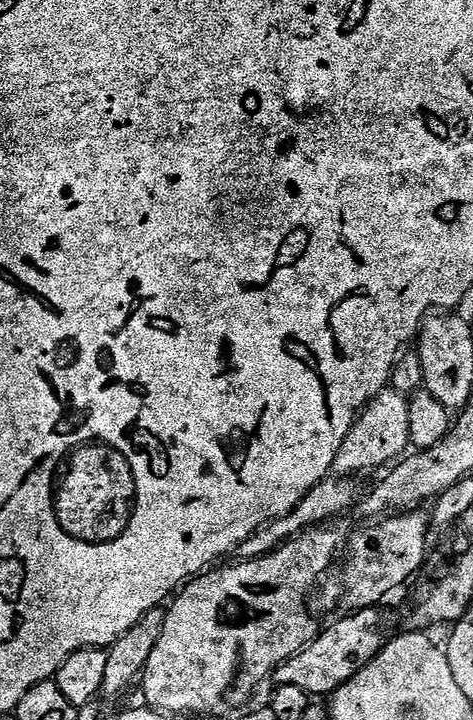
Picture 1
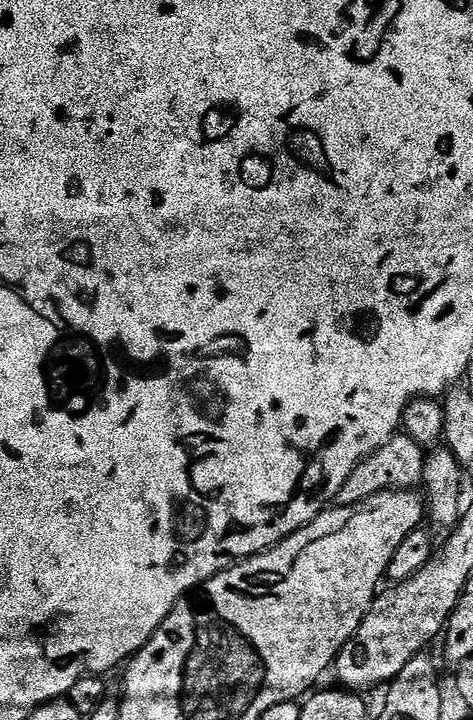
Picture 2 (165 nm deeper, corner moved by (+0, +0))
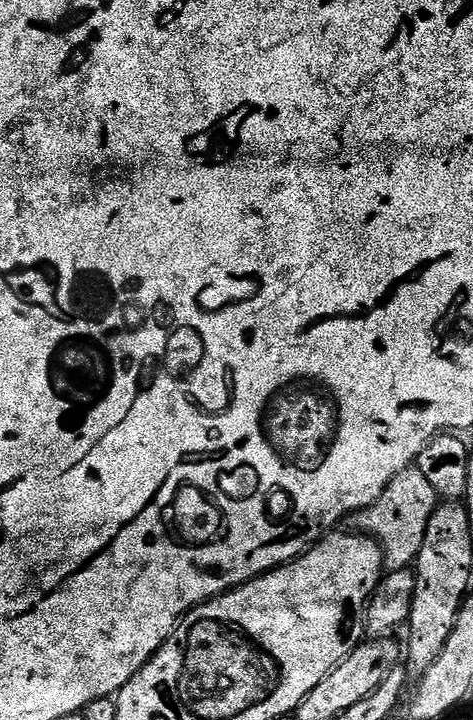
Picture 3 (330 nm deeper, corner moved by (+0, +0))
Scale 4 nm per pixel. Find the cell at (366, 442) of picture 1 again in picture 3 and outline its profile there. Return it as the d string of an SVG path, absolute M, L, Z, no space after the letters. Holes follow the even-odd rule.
M413 466L399 472L370 506L351 512L346 517L346 528L349 532L371 536L379 544L384 551L384 567L388 572L411 569L416 563L418 550L422 550L422 538L426 538L426 526L430 526L437 503L438 497L429 479Z

